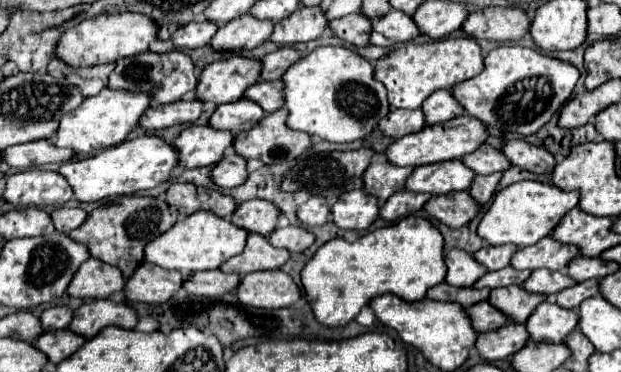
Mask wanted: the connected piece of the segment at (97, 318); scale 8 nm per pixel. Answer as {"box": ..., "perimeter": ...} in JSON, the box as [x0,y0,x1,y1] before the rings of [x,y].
{"box":[70,299,138,339],"perimeter":[[[94,299],[92,303],[84,303],[74,311],[70,331],[82,335],[84,339],[92,339],[104,327],[122,327],[134,329],[138,323],[136,311],[126,303],[112,303],[108,299]]]}

